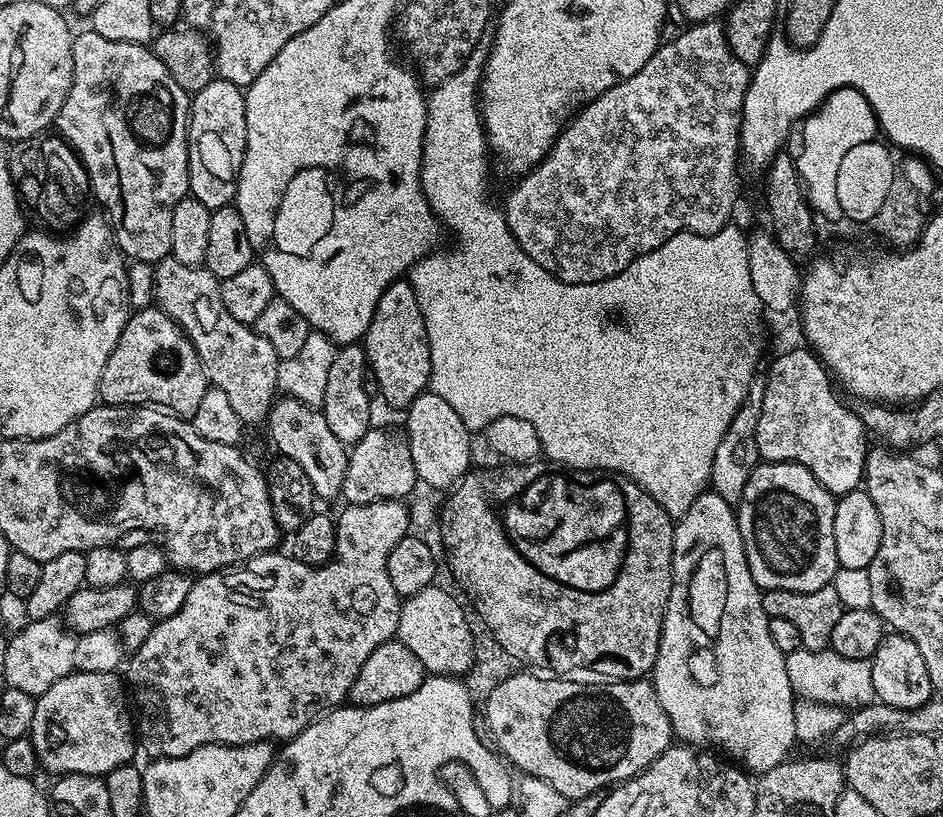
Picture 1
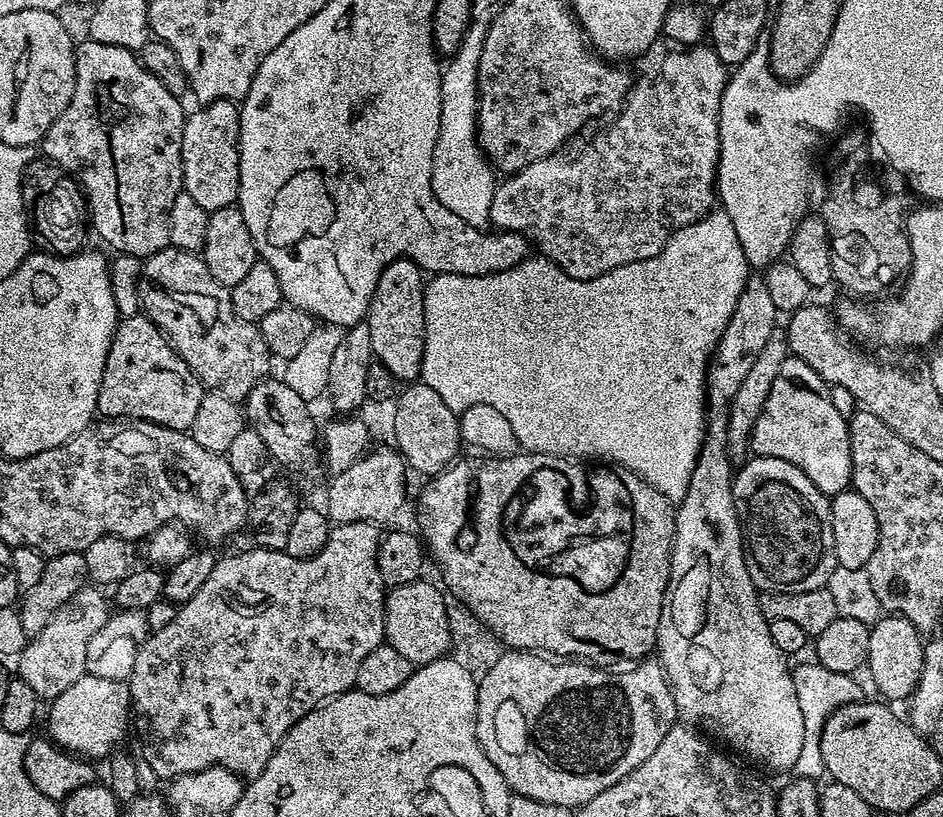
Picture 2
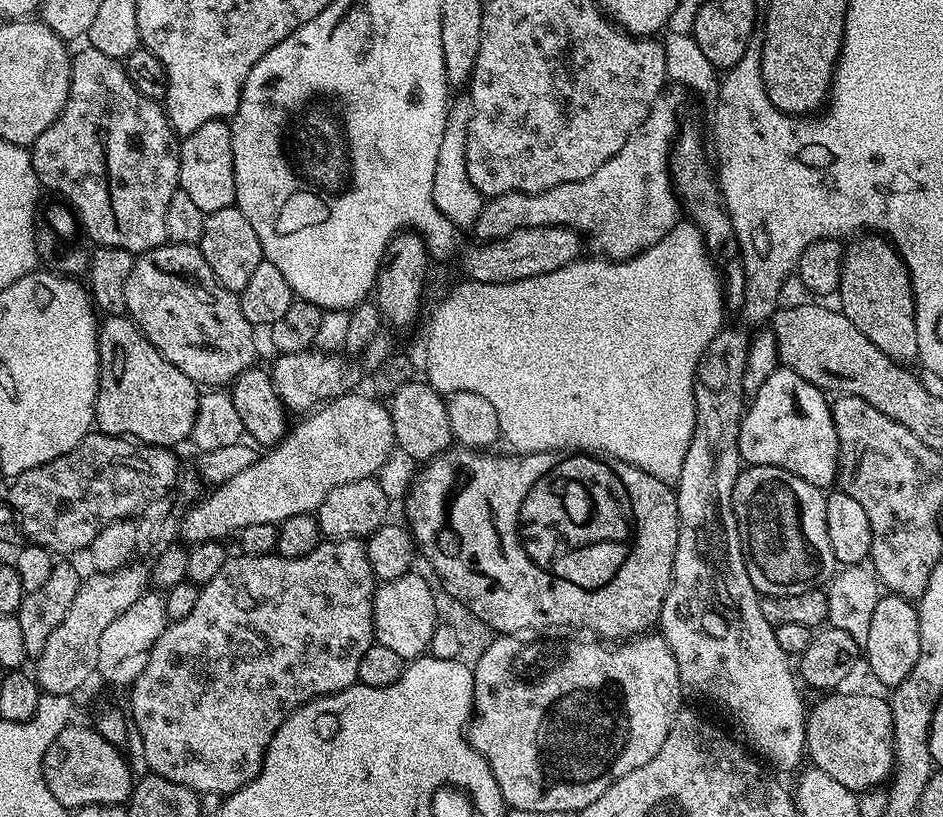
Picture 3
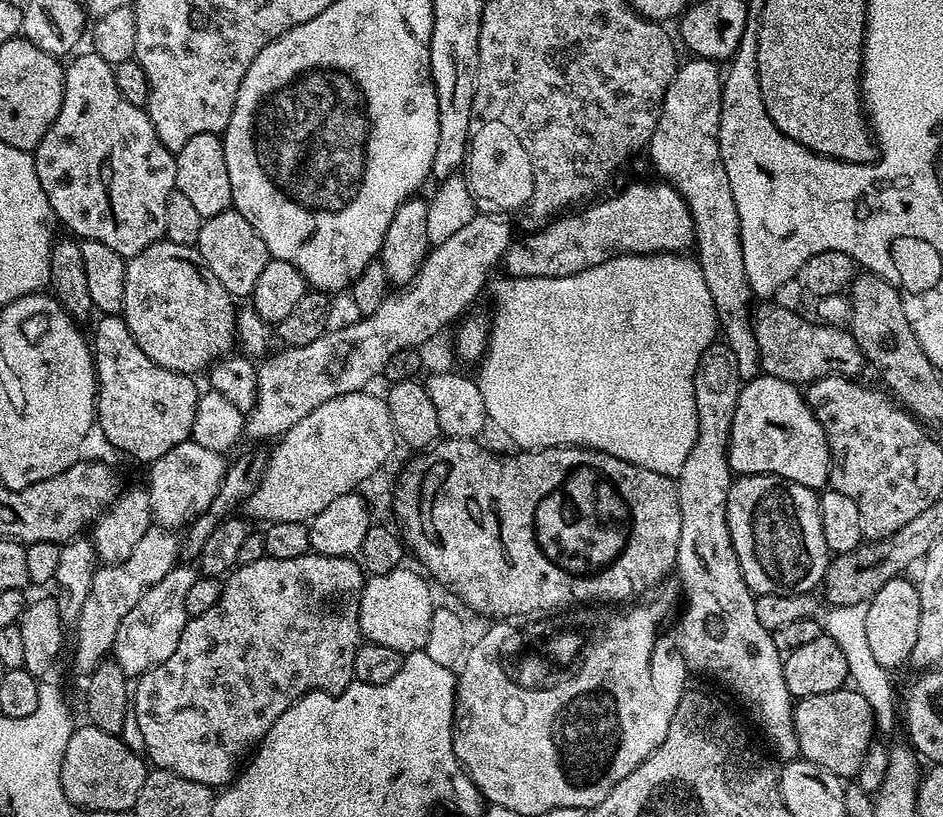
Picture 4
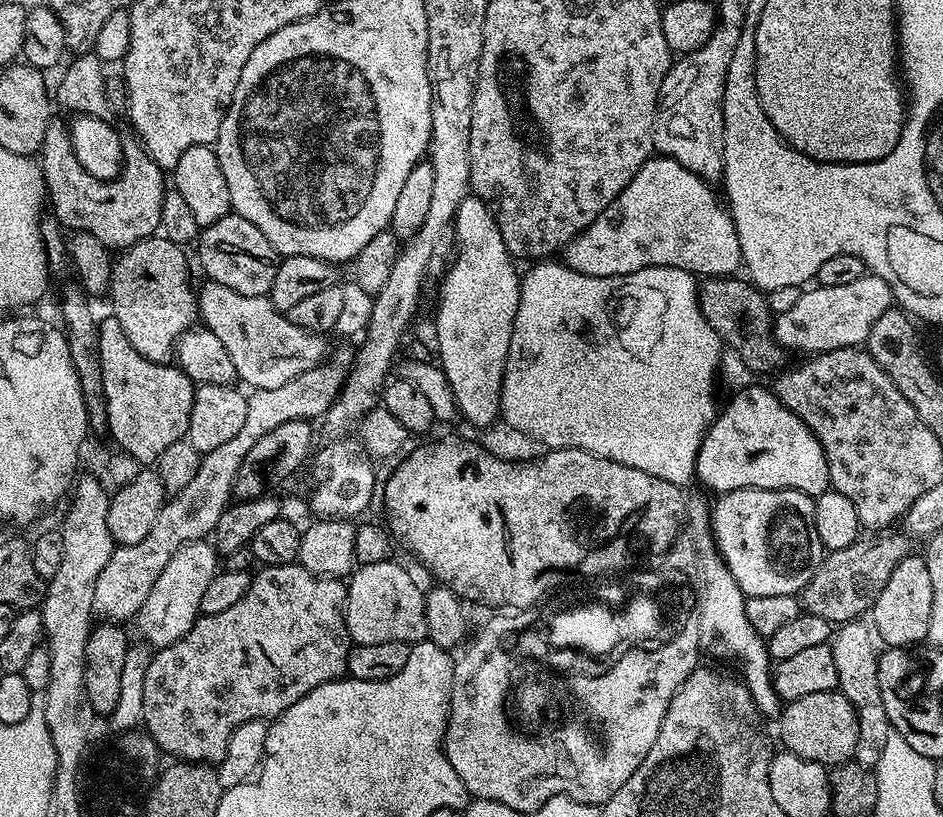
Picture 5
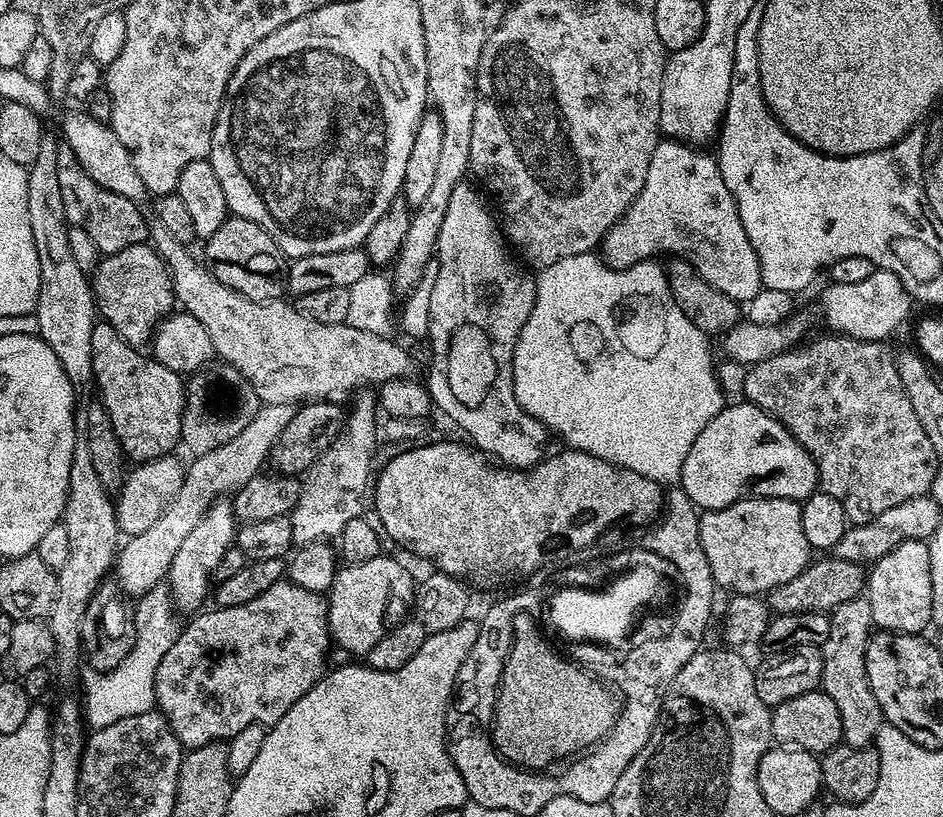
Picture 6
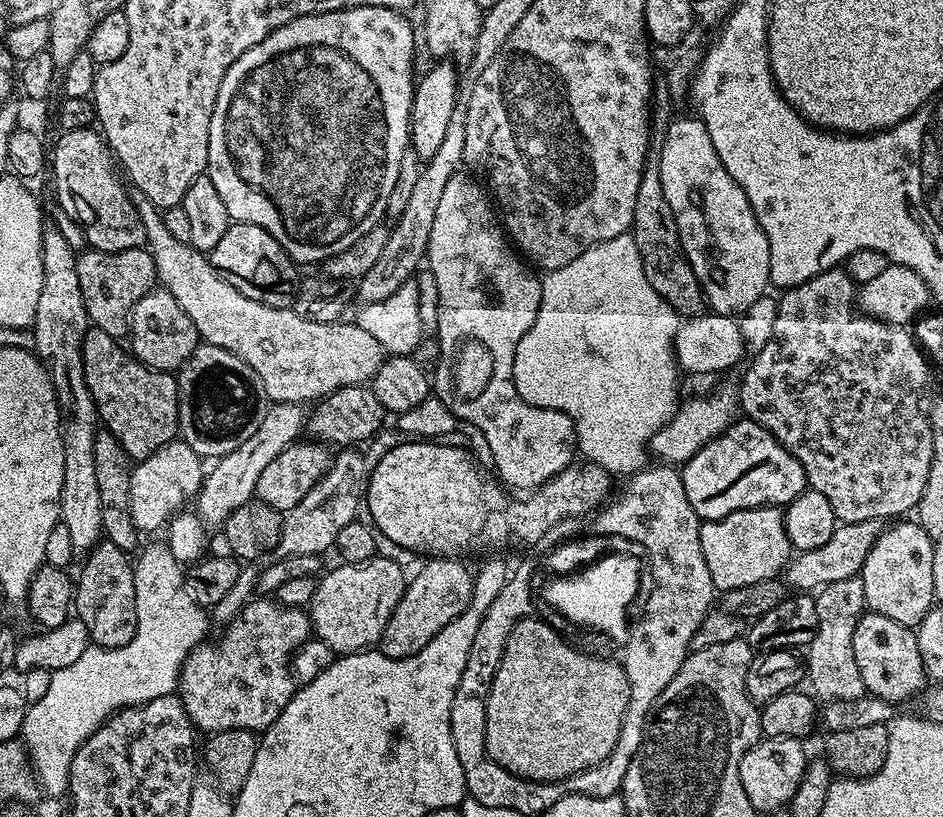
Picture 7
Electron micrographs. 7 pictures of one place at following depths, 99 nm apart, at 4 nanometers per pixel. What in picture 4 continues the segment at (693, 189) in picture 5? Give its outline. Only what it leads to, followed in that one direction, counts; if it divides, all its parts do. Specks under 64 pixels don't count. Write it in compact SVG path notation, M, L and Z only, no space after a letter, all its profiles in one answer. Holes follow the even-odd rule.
M655 183L632 184L601 204L589 203L589 208L577 216L565 215L537 227L540 229L521 244L508 245L502 257L502 268L508 271L505 273L509 277L566 278L621 254L687 253L696 242L696 226L688 204L671 184Z

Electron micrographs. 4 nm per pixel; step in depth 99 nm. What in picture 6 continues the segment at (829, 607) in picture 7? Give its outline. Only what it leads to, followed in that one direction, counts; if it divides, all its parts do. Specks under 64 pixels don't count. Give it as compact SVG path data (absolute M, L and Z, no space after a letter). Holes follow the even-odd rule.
M861 594L830 612L830 638L826 638L822 646L822 690L834 706L838 706L838 714L842 715L843 741L851 747L869 747L884 723L878 698L874 698L874 690L870 690L866 678L866 646L873 631L870 602L867 595Z

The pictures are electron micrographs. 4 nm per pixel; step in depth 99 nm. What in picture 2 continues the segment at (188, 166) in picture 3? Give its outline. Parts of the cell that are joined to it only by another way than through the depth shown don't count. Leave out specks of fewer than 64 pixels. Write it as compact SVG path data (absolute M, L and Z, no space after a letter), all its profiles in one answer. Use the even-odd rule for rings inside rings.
M215 100L209 104L197 107L197 109L197 112L189 111L187 113L184 129L182 130L182 170L184 171L183 191L188 192L190 198L194 198L194 202L198 202L198 206L202 206L208 211L208 213L210 213L214 210L233 207L233 205L237 203L240 194L240 109L230 100Z

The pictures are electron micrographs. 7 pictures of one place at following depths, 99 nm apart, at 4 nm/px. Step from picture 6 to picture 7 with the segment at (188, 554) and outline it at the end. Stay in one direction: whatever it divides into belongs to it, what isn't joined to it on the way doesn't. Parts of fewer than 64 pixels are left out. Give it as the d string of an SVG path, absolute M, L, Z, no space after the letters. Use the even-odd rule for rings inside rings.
M273 403L266 418L262 418L262 426L258 426L255 434L246 438L246 442L242 442L242 446L238 446L230 454L219 457L213 463L216 464L213 468L211 465L207 469L204 484L194 501L195 515L200 517L205 529L219 529L226 522L226 518L234 514L234 510L238 510L238 506L255 497L258 477L262 474L262 469L270 463L270 458L278 458L282 450L286 450L301 439L306 423L304 410L306 408L303 403Z

